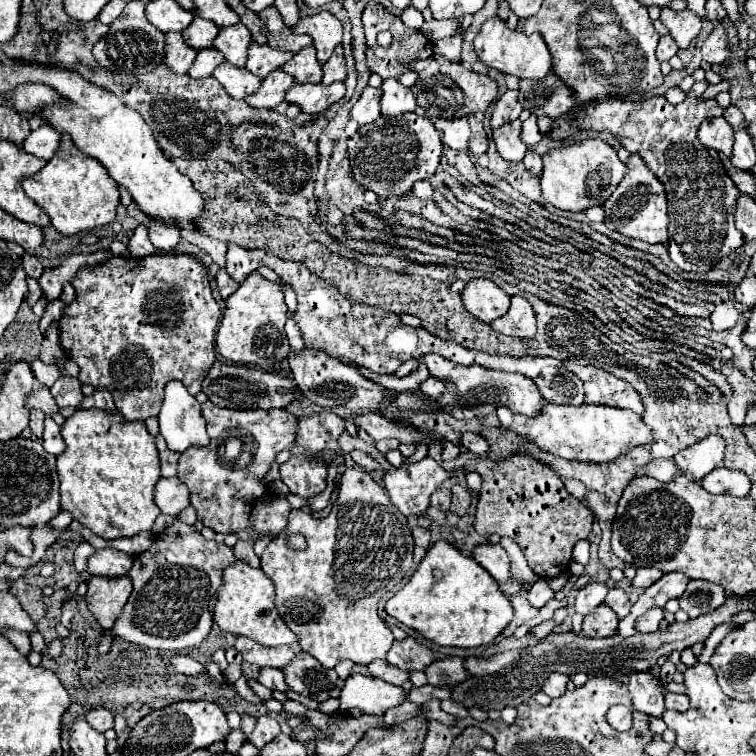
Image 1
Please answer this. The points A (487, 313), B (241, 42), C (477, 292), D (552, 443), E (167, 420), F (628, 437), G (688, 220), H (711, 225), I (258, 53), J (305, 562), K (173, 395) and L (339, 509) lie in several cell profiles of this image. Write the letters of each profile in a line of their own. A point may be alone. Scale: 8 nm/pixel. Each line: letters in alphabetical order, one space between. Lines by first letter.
A C
B
D F
E K
G H
I
J L

